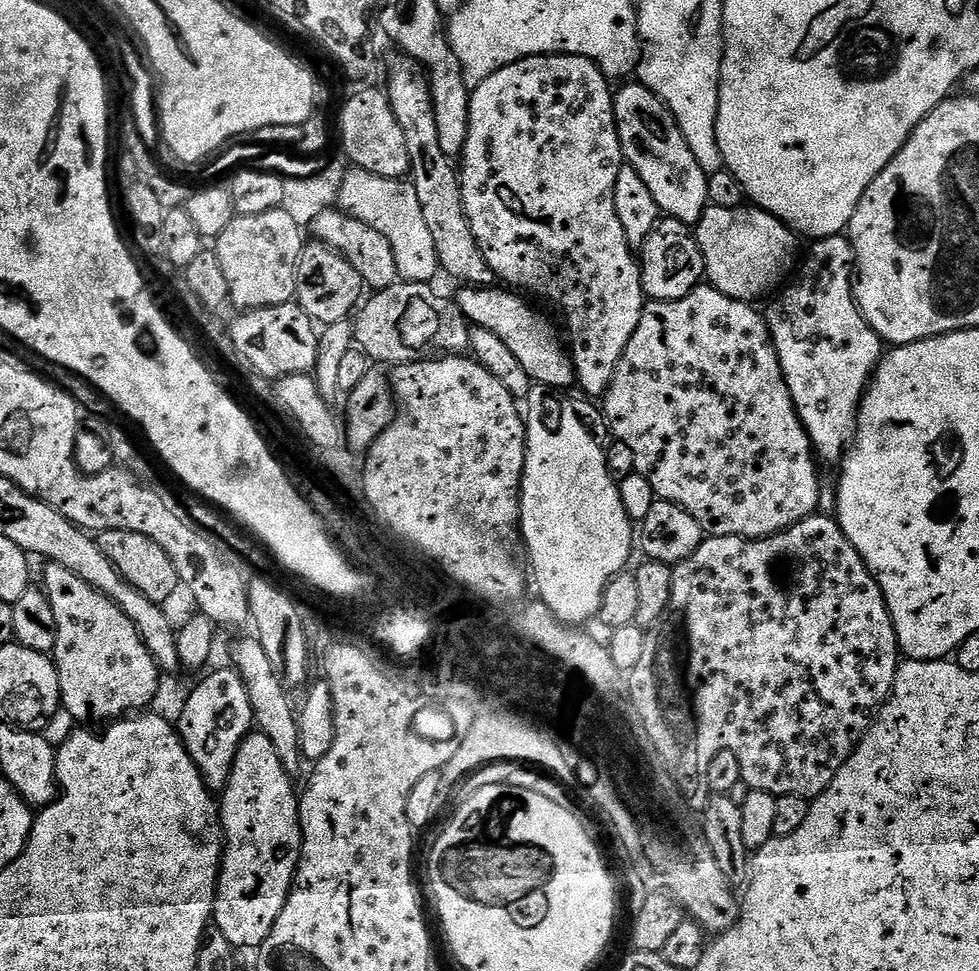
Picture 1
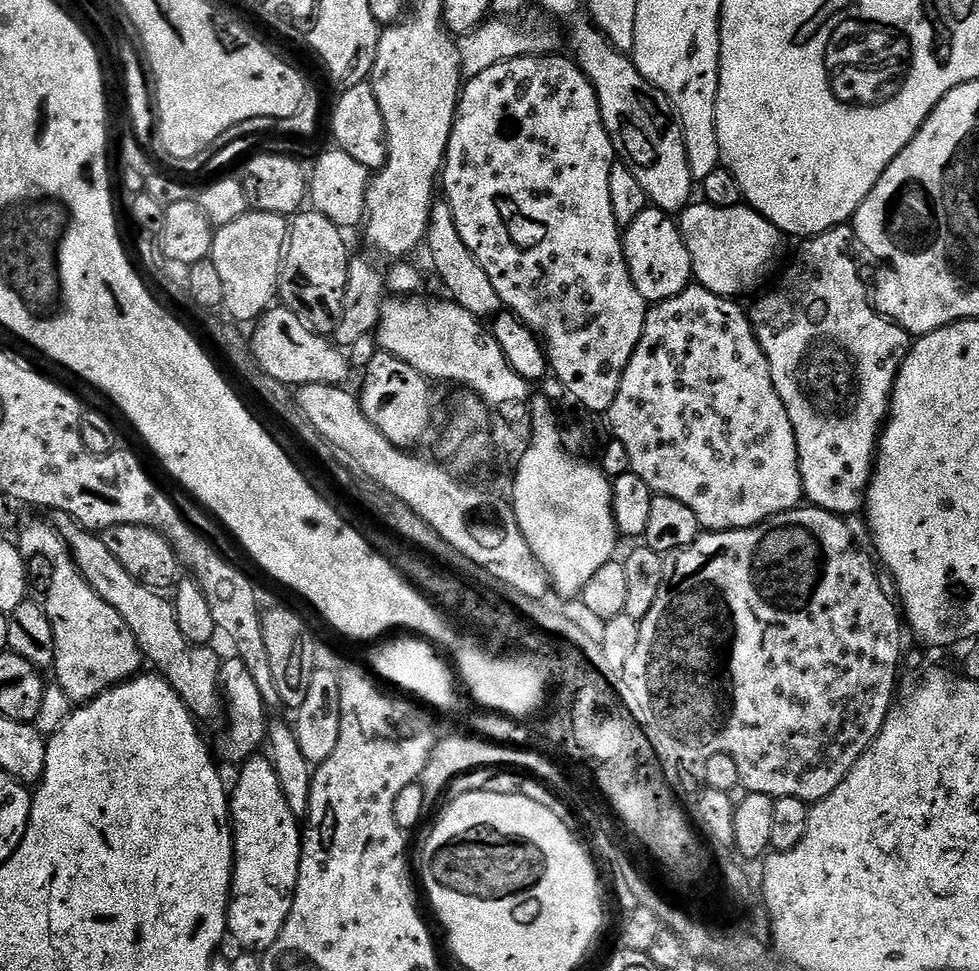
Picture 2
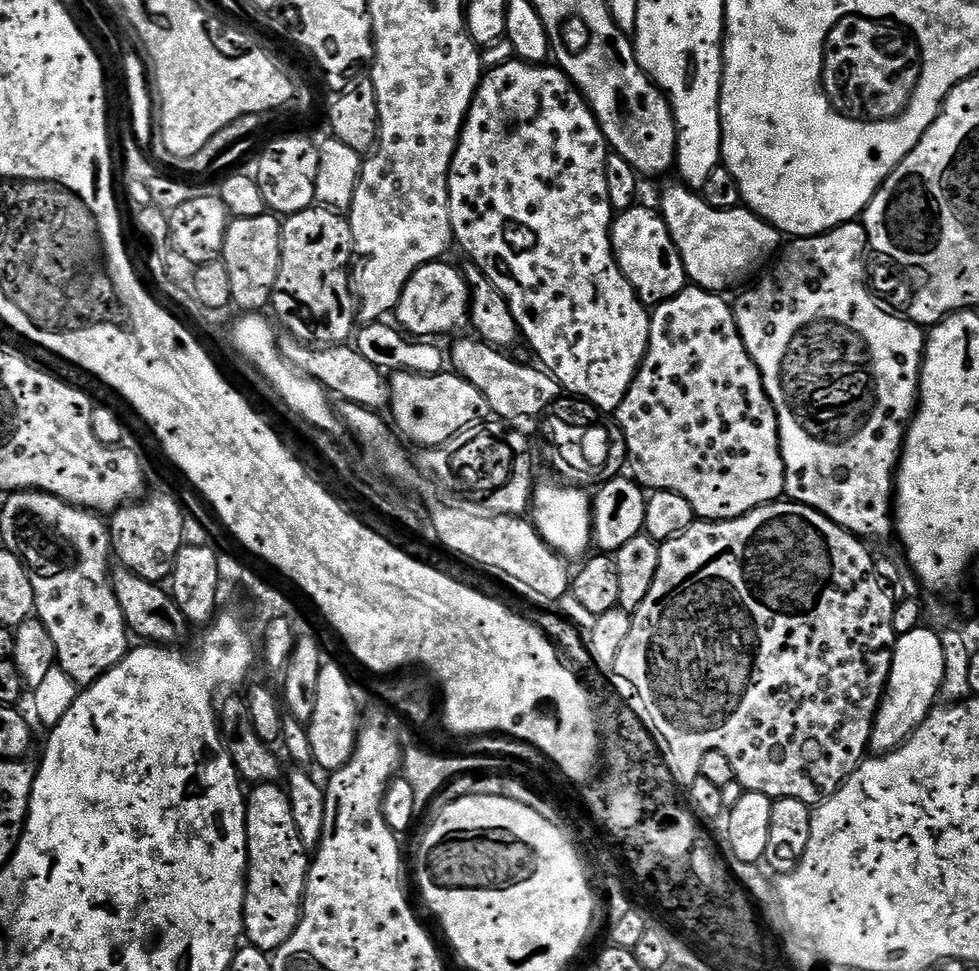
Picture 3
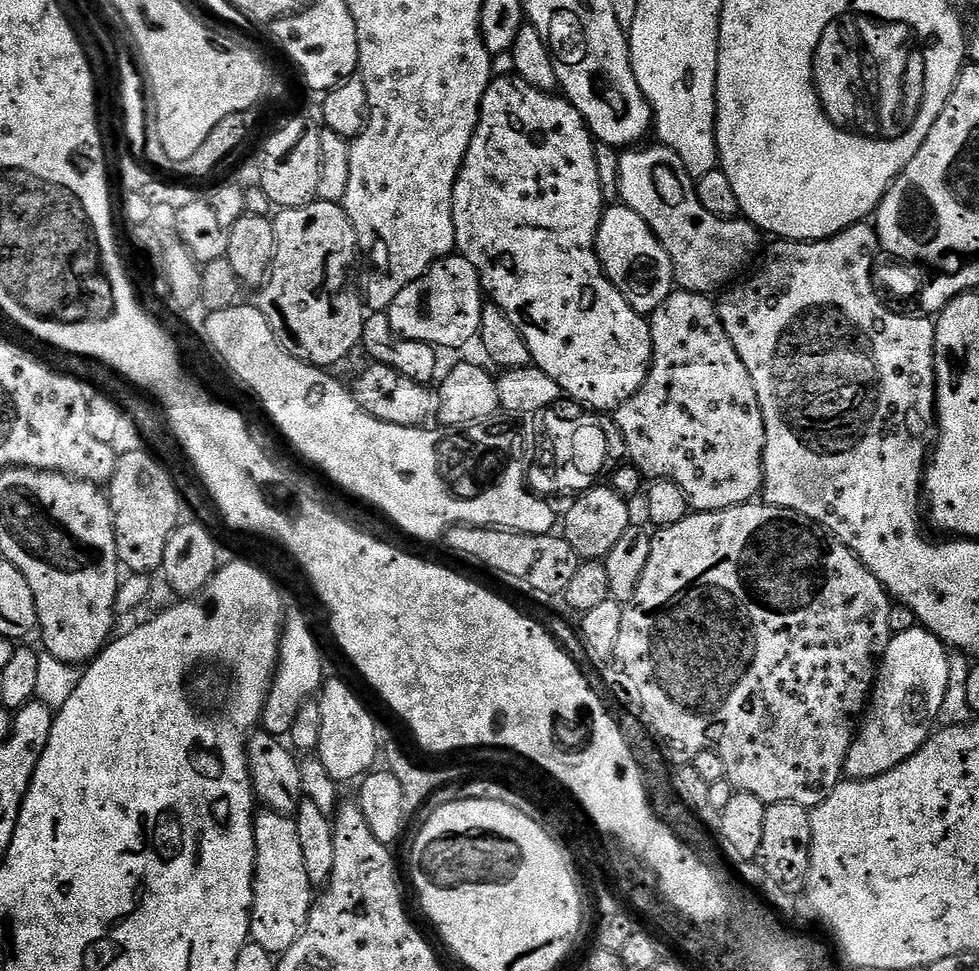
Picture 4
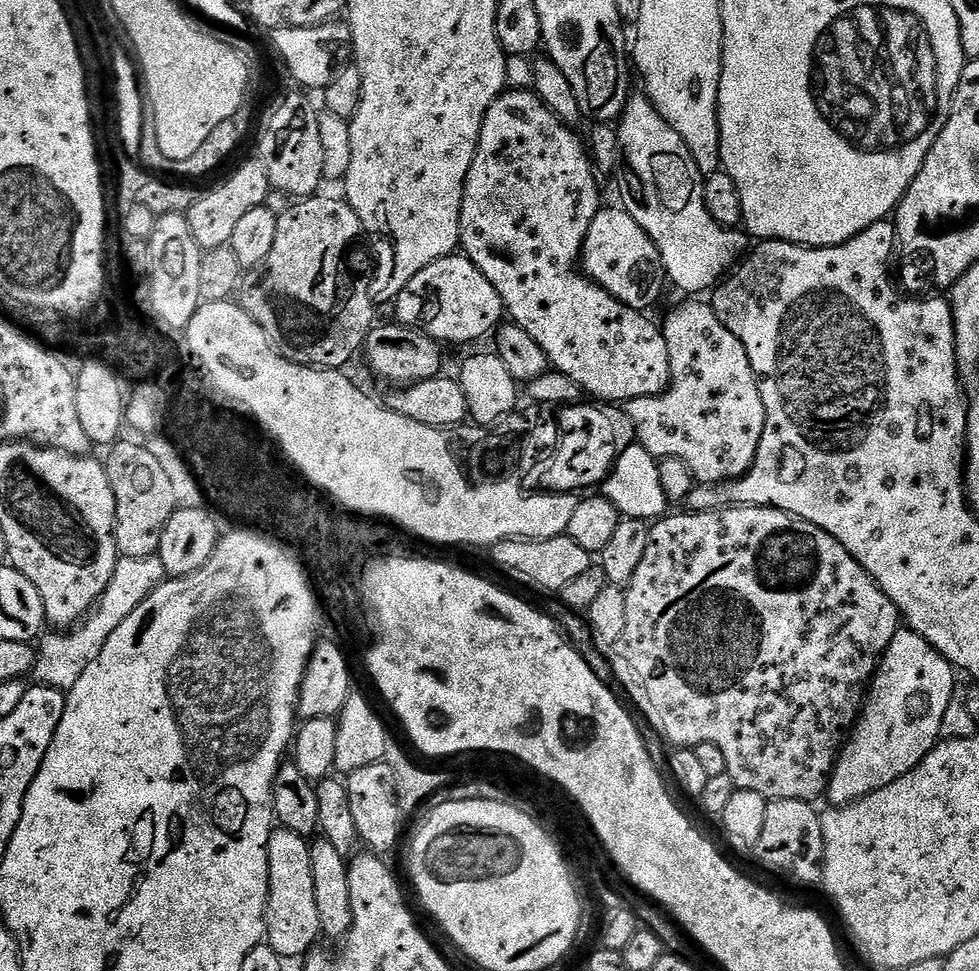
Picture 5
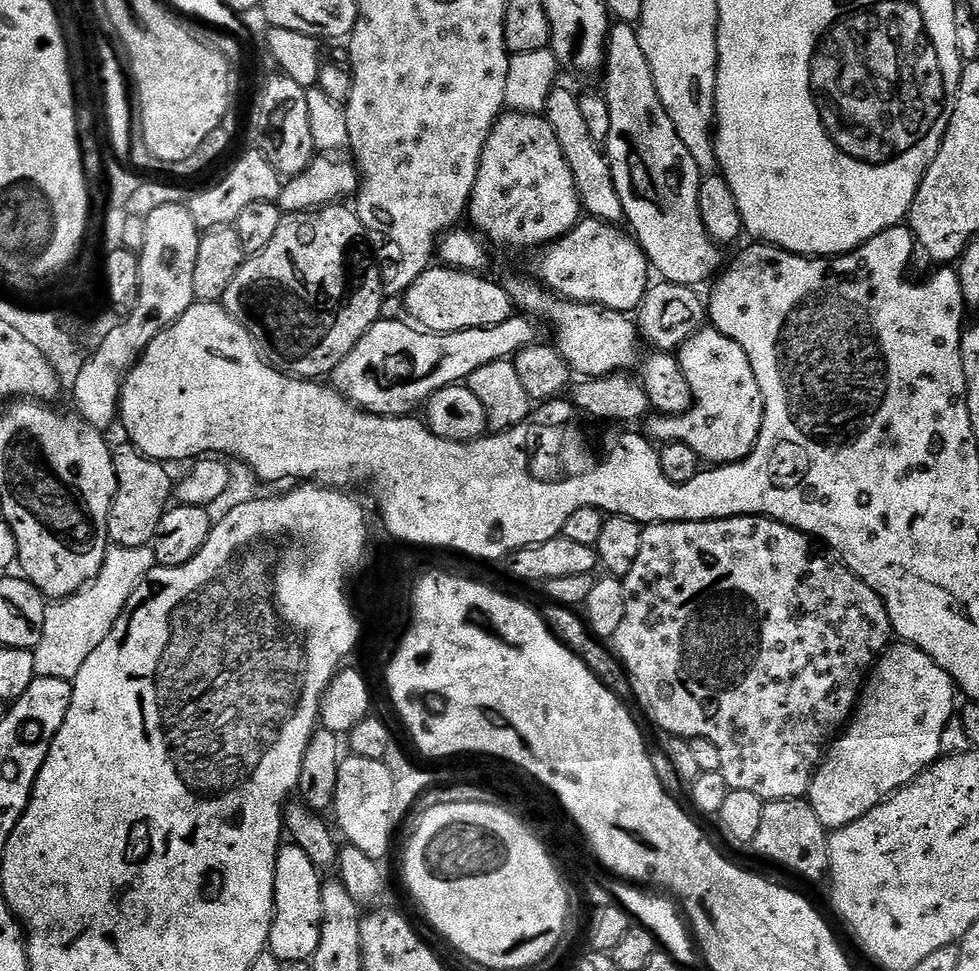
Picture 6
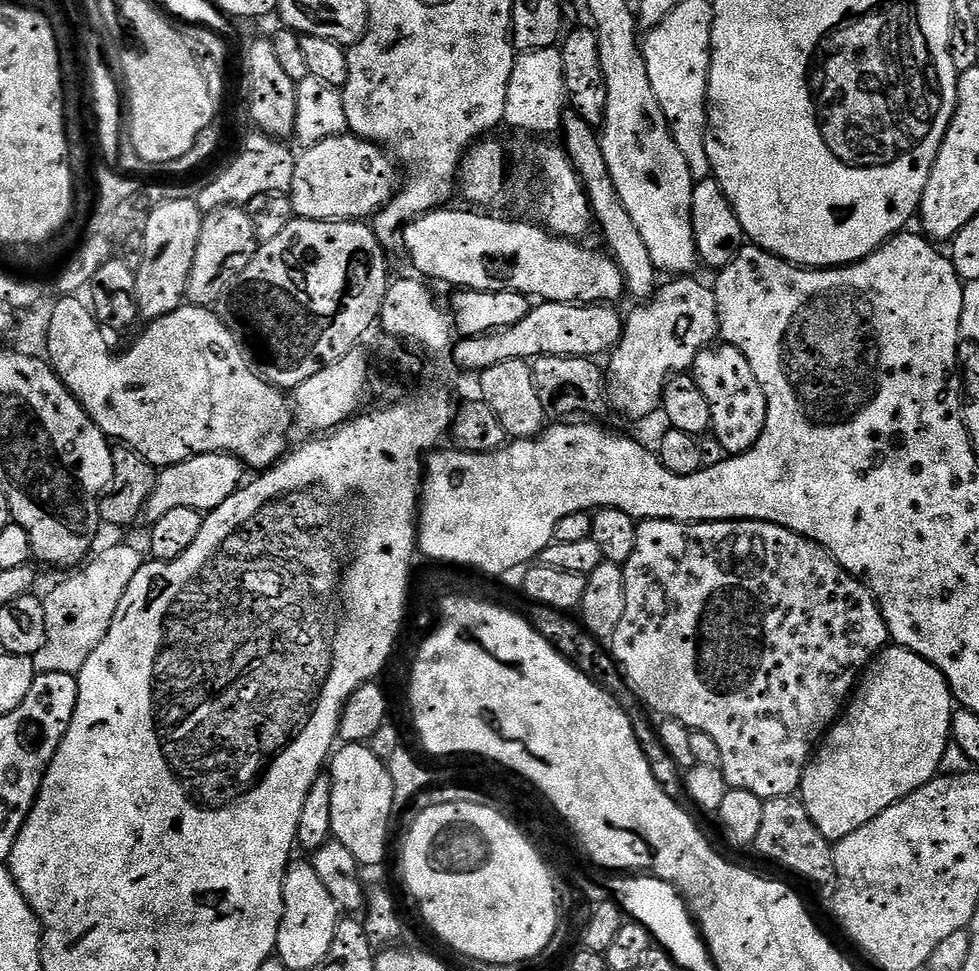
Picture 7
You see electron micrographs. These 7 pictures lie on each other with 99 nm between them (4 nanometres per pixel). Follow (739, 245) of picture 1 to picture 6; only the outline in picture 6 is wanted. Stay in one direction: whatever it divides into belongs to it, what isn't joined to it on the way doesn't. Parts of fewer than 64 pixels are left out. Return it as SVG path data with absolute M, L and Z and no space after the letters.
M616 22L608 30L608 46L606 49L606 59L604 64L604 85L602 91L608 97L610 106L610 134L606 141L606 155L609 164L612 166L614 174L614 186L618 186L618 196L622 202L624 211L624 220L632 223L631 231L634 233L634 239L640 248L648 257L648 263L653 269L661 272L660 276L670 283L678 283L691 286L699 286L703 280L711 281L713 277L721 271L720 252L716 241L710 238L706 226L702 222L702 214L698 210L698 190L702 173L698 170L698 162L694 162L694 157L690 155L690 150L686 150L686 142L678 138L678 130L674 130L674 122L670 122L670 114L666 114L666 106L662 106L662 98L658 98L658 90L654 86L654 74L650 74L650 62L646 62L646 54L642 54L642 42L638 42L638 31L631 24Z

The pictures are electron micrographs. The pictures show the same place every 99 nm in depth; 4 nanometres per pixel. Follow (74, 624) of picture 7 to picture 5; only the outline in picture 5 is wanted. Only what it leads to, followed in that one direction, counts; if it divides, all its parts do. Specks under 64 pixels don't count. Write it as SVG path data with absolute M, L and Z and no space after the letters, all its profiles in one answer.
M159 555L117 559L114 578L110 578L110 586L106 586L100 603L96 605L91 615L71 630L52 630L41 635L36 648L35 683L61 690L72 688L74 682L82 678L86 666L90 666L90 662L94 662L94 658L102 654L102 646L106 646L106 638L110 638L110 634L118 630L118 626L122 626L122 622L126 622L126 618L130 618L136 607L159 584L164 583L165 579L166 573Z

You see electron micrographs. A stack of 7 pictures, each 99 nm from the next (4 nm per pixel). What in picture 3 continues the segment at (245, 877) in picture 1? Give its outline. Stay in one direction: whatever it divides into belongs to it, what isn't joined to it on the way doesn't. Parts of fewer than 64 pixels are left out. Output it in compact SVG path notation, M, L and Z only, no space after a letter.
M279 783L258 784L247 793L246 842L248 879L244 882L244 936L247 943L271 954L282 947L298 926L310 863L302 838L298 838L298 826L294 826L290 798Z

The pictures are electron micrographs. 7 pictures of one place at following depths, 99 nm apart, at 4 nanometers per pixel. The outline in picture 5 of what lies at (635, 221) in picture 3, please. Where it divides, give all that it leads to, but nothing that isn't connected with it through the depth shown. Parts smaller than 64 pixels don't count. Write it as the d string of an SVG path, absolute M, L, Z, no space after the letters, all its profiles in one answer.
M620 206L601 207L594 218L584 239L582 268L592 283L599 284L628 308L642 313L647 313L648 308L659 302L666 285L664 263L658 254L658 246L654 246L646 230L642 230L632 215Z

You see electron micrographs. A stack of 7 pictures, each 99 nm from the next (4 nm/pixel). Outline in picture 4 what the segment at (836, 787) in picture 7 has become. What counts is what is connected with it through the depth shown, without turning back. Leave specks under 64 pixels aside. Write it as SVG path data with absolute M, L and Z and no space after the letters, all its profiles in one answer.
M915 627L893 635L878 665L870 703L846 758L847 779L878 778L894 770L894 766L902 766L902 762L918 754L937 727L936 719L944 708L948 683L952 680L952 668L948 665L950 652L944 641L927 628Z

